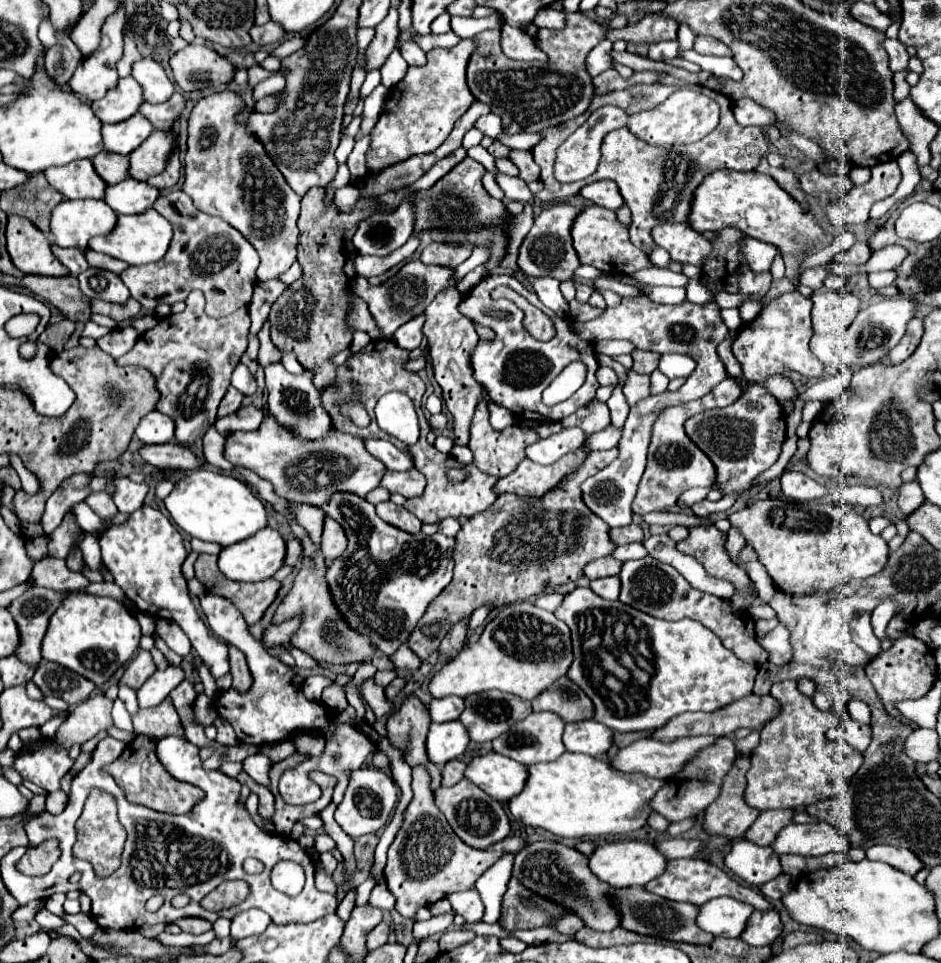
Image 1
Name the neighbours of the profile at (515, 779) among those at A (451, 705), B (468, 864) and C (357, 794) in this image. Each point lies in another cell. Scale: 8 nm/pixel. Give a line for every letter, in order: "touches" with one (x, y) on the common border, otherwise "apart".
A: apart
B: apart
C: apart

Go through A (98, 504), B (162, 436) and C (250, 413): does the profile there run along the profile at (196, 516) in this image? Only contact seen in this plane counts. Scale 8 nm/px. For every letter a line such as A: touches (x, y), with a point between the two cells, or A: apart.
A: apart
B: apart
C: apart

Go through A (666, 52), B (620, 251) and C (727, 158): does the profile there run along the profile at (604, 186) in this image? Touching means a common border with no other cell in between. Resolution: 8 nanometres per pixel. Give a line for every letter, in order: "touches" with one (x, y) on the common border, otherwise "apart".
A: apart
B: touches (601, 206)
C: touches (617, 186)

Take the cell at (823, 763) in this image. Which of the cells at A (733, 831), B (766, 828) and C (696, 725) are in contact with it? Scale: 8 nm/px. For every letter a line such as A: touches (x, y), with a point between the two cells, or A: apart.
A: touches (746, 786)
B: touches (779, 808)
C: touches (778, 714)

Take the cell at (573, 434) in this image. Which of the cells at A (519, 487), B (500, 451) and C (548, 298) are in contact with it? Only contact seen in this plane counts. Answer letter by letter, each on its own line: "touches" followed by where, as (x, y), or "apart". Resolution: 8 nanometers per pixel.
A: touches (556, 460)
B: touches (529, 445)
C: apart

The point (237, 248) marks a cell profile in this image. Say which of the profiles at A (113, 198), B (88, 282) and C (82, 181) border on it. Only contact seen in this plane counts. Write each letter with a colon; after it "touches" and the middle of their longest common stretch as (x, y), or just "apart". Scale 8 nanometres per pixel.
A: touches (157, 199)
B: touches (125, 285)
C: apart

